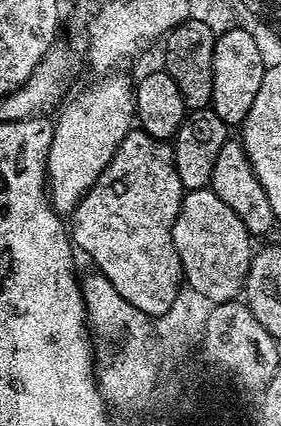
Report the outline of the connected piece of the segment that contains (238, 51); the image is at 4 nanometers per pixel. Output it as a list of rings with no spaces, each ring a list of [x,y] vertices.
[[[231,29],[218,35],[213,52],[213,96],[210,109],[221,116],[228,127],[238,127],[249,116],[249,108],[253,108],[253,99],[261,89],[261,80],[265,69],[263,54],[259,51],[260,39],[249,31]]]

